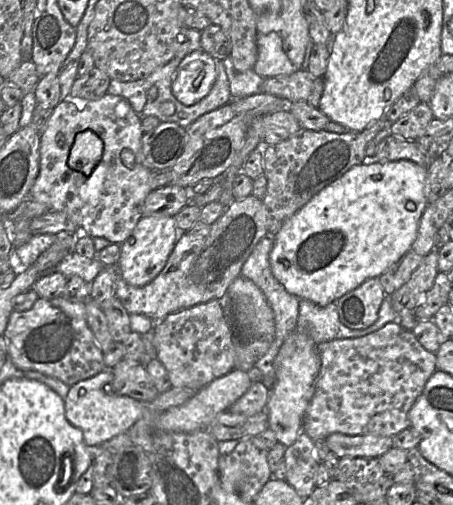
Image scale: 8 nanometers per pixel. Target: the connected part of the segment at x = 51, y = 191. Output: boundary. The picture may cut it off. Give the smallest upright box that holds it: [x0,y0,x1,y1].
[27,93,152,243]

